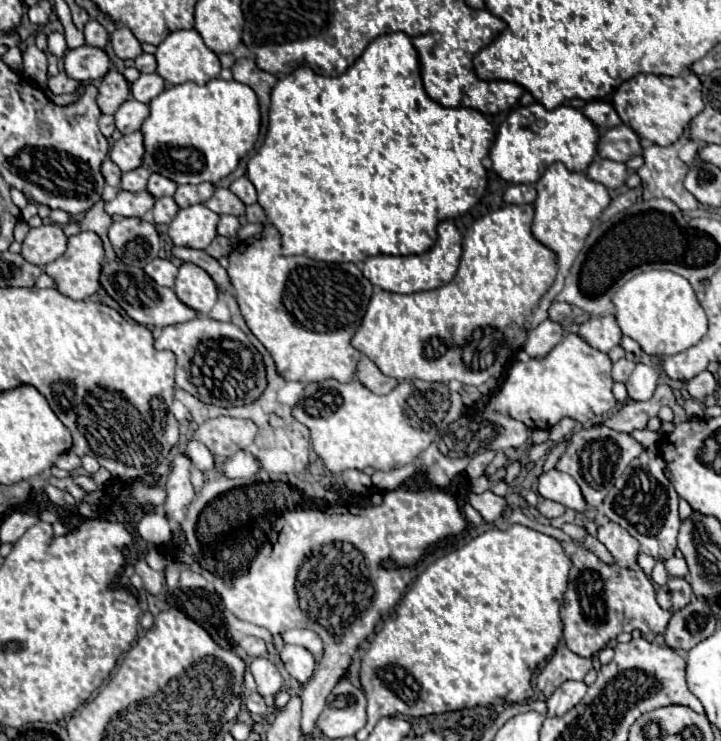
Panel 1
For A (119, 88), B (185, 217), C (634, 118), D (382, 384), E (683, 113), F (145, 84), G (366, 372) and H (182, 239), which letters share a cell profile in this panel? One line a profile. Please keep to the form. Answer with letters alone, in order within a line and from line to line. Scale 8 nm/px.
A
B H
C E
D G
F

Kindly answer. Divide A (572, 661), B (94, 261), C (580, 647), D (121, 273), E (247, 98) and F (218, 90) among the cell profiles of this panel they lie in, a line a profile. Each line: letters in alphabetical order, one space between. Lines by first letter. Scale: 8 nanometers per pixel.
A
B
C
D
E F

